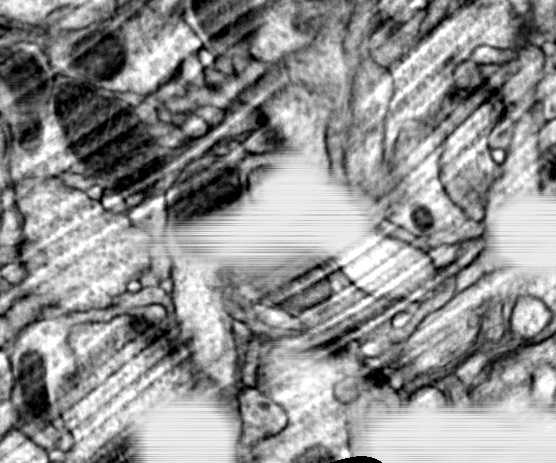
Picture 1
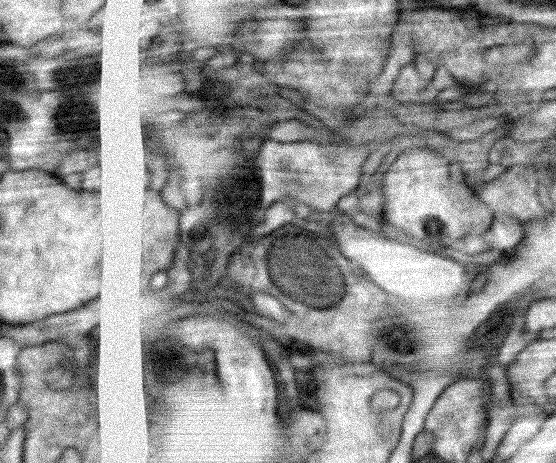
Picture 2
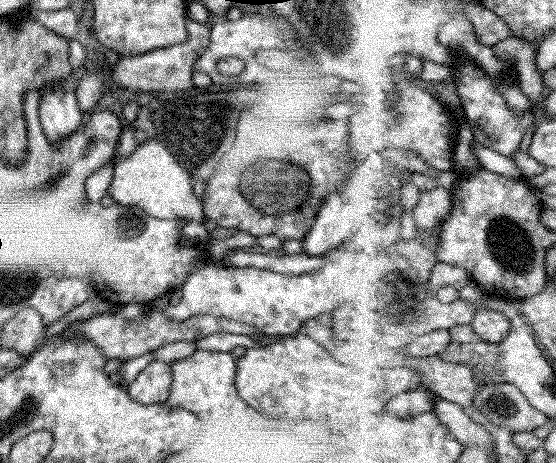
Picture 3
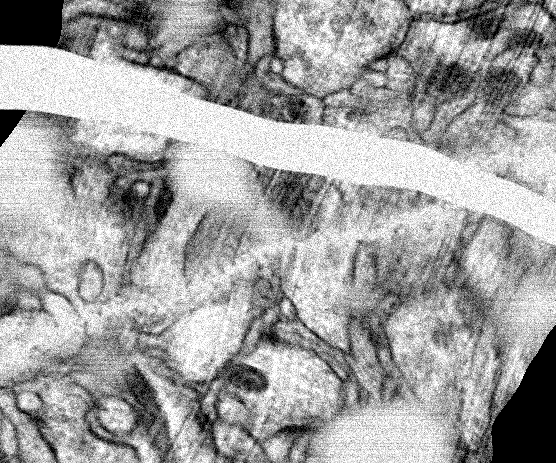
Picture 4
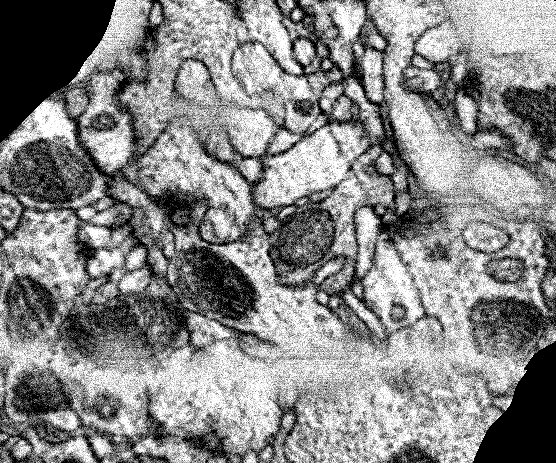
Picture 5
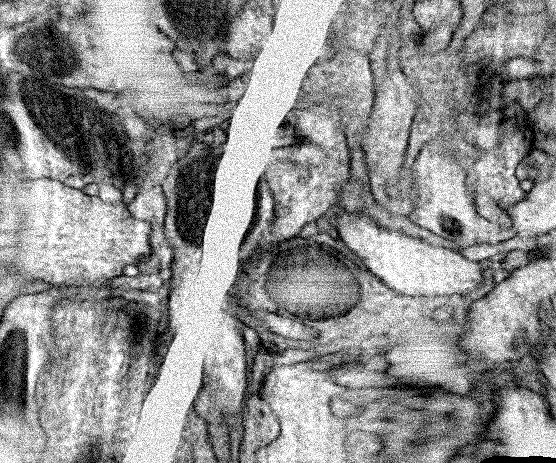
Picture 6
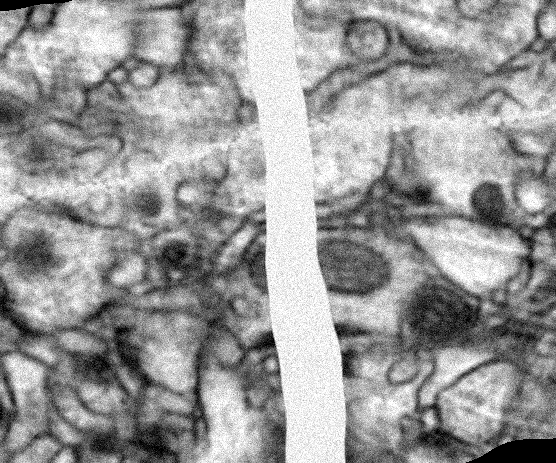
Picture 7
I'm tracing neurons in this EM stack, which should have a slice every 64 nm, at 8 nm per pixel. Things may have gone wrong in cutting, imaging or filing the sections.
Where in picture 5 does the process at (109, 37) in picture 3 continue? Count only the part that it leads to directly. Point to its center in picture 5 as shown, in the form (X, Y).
(505, 185)

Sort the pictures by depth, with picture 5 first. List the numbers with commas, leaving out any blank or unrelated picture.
5, 1, 6, 2, 4, 7, 3

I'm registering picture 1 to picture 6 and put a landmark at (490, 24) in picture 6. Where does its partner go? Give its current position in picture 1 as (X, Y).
(455, 16)

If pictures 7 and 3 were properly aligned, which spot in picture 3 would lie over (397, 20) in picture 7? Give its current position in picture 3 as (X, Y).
(116, 410)

